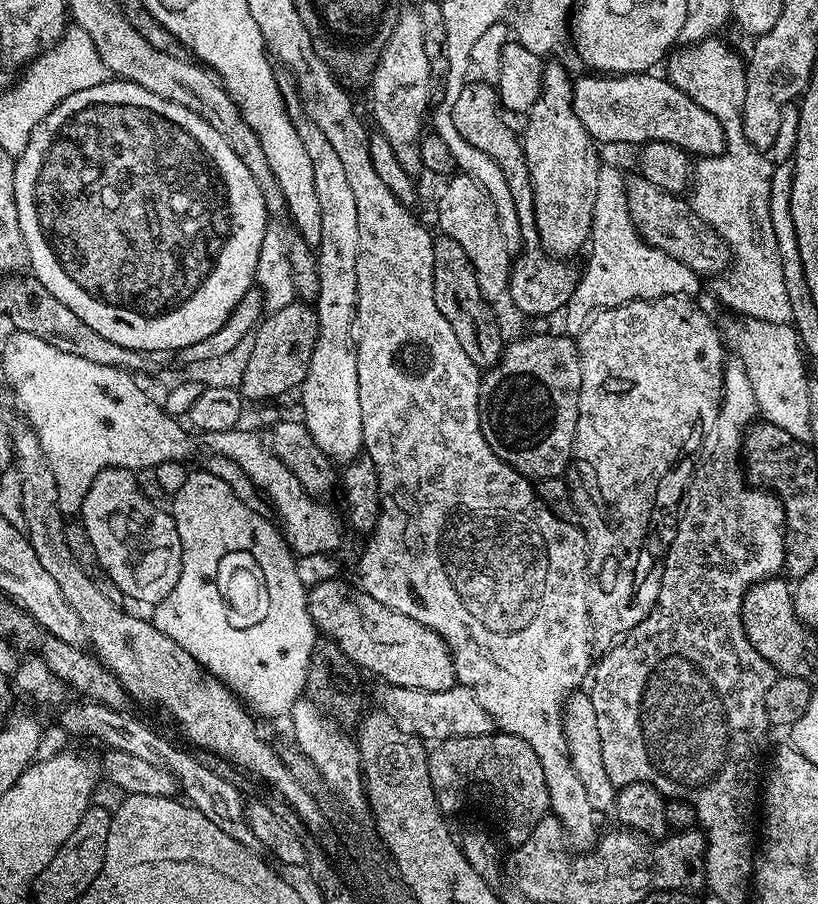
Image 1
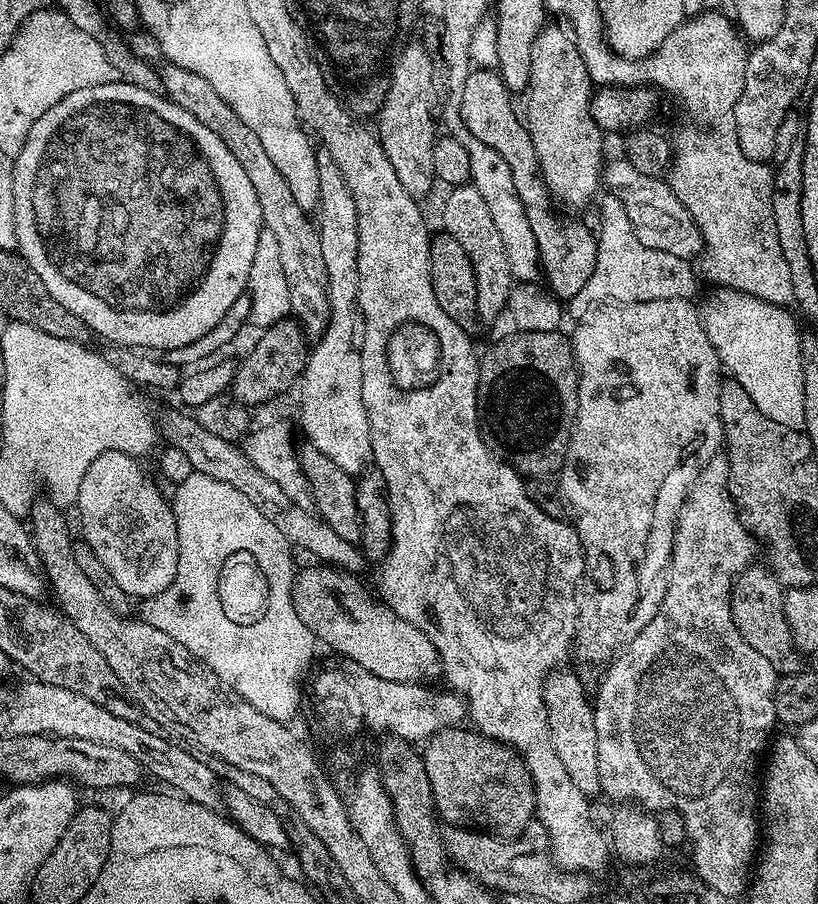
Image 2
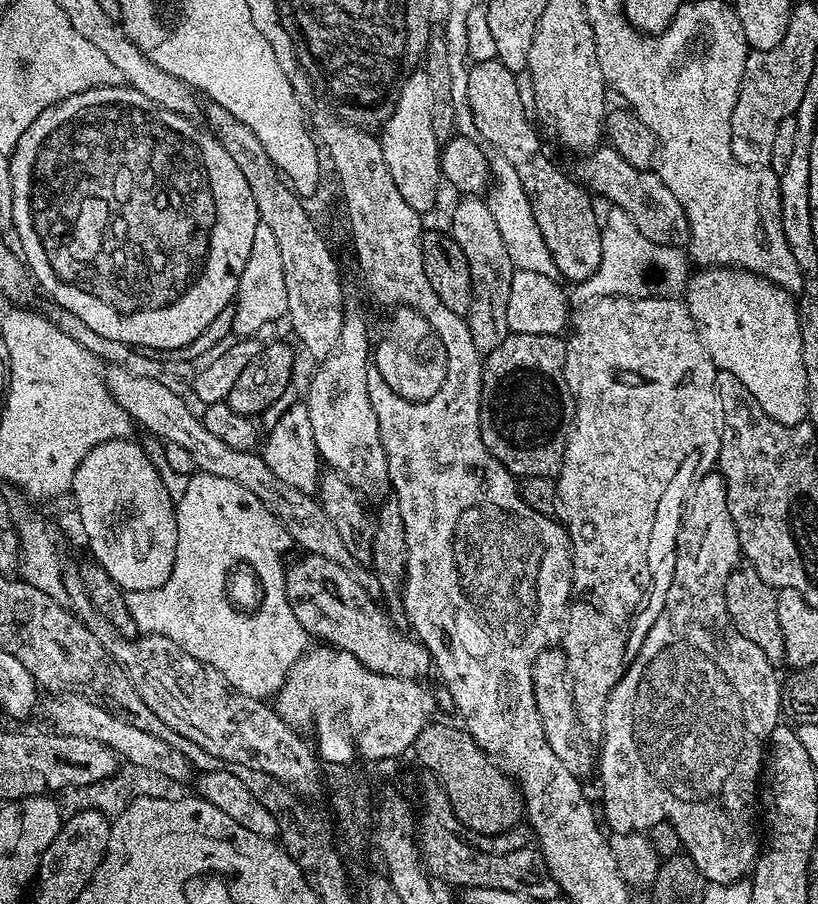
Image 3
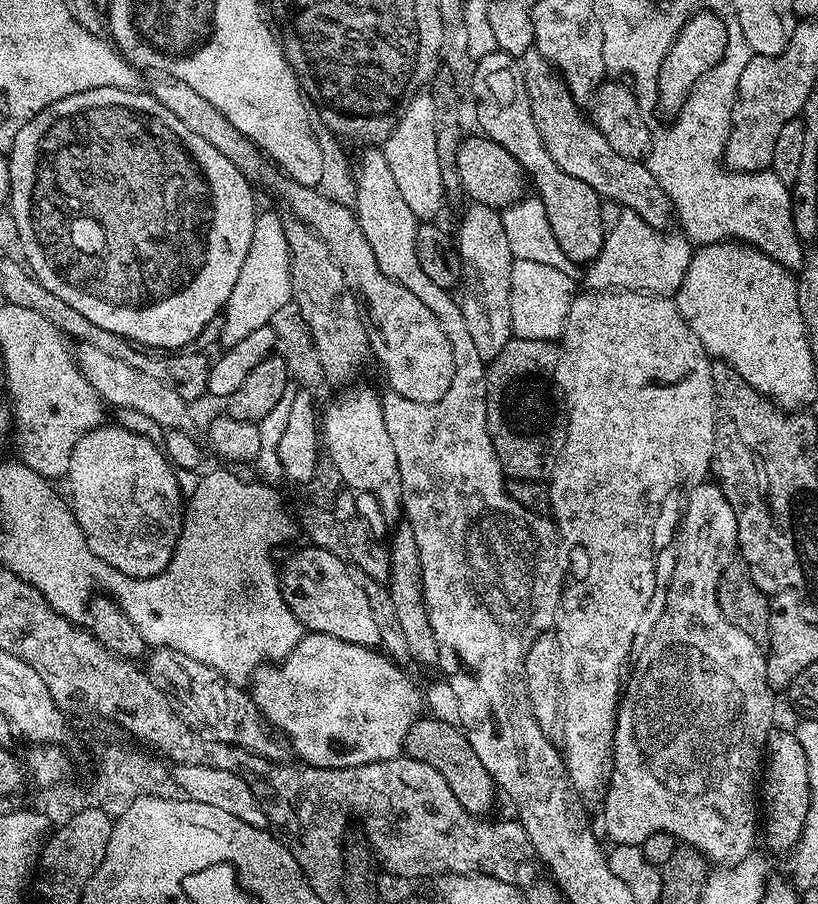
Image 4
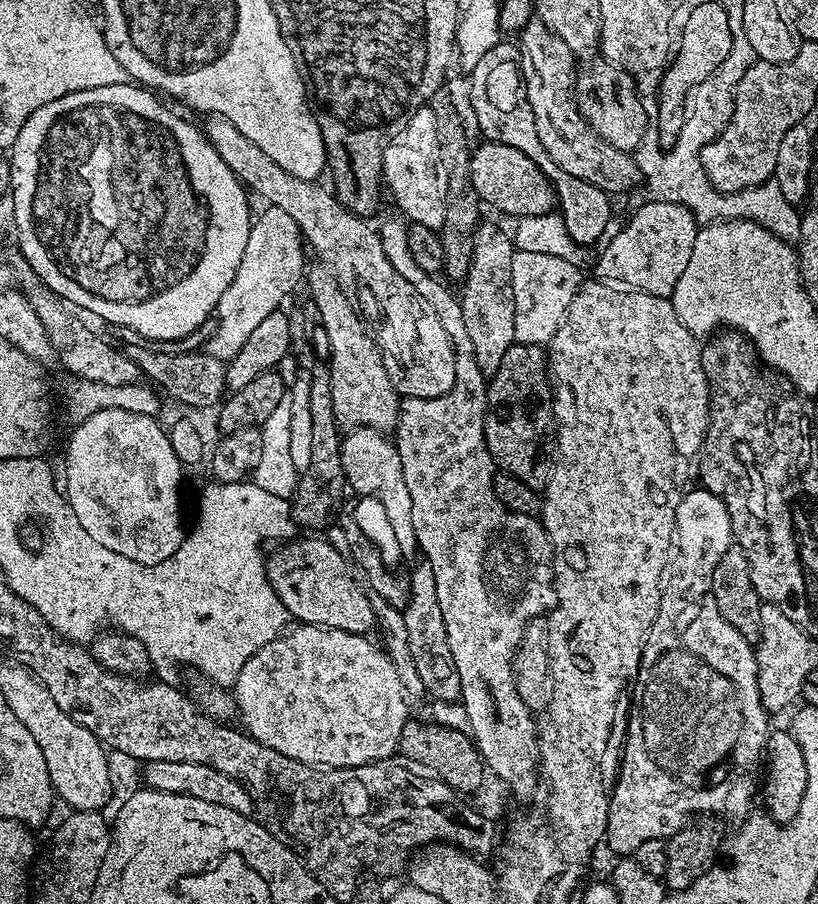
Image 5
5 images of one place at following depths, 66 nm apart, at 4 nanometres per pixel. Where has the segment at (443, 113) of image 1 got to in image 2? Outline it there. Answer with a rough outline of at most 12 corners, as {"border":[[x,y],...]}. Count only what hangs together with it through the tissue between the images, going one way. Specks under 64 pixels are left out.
{"border":[[447,62],[444,118],[468,152],[513,279],[542,265],[506,160],[461,120],[472,63]]}

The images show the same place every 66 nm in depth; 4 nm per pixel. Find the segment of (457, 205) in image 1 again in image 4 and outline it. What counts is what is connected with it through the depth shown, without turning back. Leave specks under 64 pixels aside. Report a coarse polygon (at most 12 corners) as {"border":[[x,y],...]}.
{"border":[[469,203],[458,303],[478,354],[513,340],[501,213]]}

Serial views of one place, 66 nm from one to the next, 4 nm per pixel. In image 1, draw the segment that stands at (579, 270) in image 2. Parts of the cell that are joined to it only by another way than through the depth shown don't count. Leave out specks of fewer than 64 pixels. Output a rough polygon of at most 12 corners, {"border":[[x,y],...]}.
{"border":[[469,83],[455,115],[466,142],[502,168],[523,248],[507,299],[528,316],[559,313],[577,269],[540,276],[532,179],[497,89]]}

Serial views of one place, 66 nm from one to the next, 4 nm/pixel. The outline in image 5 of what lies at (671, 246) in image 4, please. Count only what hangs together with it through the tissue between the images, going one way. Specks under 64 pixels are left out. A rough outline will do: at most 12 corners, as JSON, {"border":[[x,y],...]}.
{"border":[[648,200],[595,275],[671,297],[699,232],[678,200]]}

